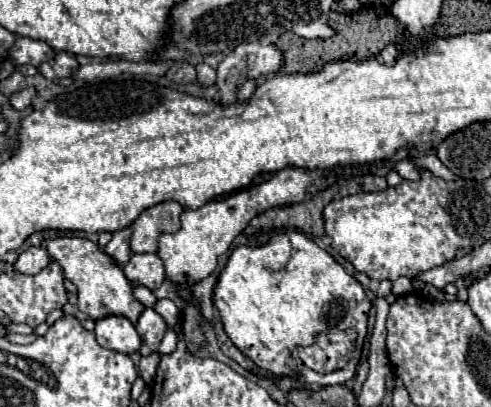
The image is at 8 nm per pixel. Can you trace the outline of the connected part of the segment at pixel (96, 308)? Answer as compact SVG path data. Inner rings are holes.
M62 236L56 240L46 240L44 248L52 256L52 260L60 262L60 266L64 268L64 276L76 286L80 294L78 308L84 314L88 314L92 320L102 320L106 316L124 316L132 324L138 322L144 306L134 298L132 284L122 274L122 268L118 264L112 264L112 260L104 256L104 252L98 252L98 244L82 238Z

